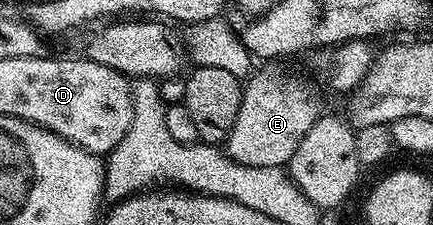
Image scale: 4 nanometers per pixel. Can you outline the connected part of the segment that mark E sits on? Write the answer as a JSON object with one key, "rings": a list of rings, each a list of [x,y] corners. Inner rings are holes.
{"rings":[[[253,71],[243,89],[238,118],[234,118],[234,126],[226,141],[228,156],[234,162],[242,162],[242,166],[284,168],[294,150],[298,150],[298,142],[306,138],[310,126],[320,119],[322,109],[319,102],[302,81],[283,76],[280,72]]]}

